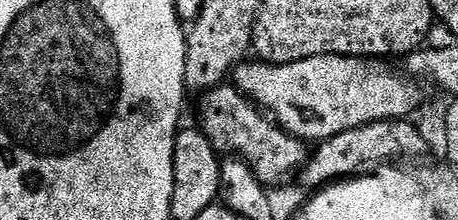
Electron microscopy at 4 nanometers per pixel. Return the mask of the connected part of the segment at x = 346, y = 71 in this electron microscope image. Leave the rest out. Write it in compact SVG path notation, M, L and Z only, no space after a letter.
M323 54L277 66L273 62L245 60L236 66L230 78L236 89L271 115L281 130L305 143L319 144L325 138L350 132L350 128L412 116L420 102L420 90L416 87L419 85L384 65L388 64L345 58L343 54Z

